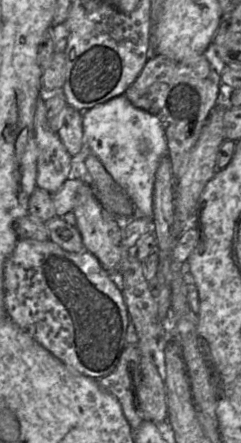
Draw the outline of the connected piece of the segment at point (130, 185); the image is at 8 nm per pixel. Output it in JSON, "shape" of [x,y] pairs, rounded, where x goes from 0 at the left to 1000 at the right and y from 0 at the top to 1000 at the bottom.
{"shape":[[[506,212],[340,253],[340,296],[353,339],[411,359],[444,391],[527,438],[556,460],[564,490],[635,494],[631,456],[643,391],[668,359],[697,350],[689,307],[664,271],[647,262],[552,239]]]}

